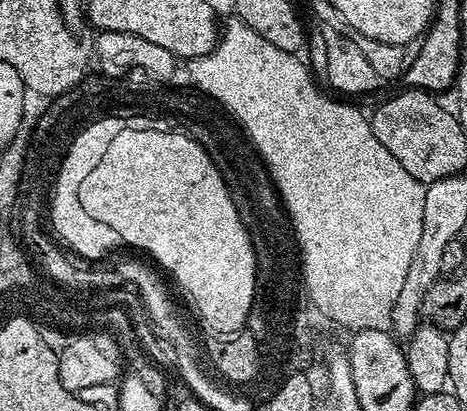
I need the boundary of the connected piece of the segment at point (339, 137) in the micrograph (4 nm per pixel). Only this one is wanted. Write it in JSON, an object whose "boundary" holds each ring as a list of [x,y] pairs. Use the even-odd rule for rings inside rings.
{"boundary":[[[229,17],[224,20],[219,31],[219,42],[209,55],[204,55],[192,60],[188,64],[189,75],[198,92],[210,92],[212,96],[217,95],[217,100],[224,101],[238,117],[244,127],[249,127],[251,141],[257,142],[260,151],[265,151],[267,165],[273,166],[273,172],[269,175],[281,183],[281,192],[289,199],[291,214],[297,215],[297,231],[303,237],[306,246],[307,283],[313,286],[313,299],[321,303],[321,308],[330,311],[334,319],[341,319],[341,324],[352,321],[354,327],[364,329],[375,329],[377,319],[386,322],[392,316],[393,302],[399,297],[399,289],[403,289],[403,280],[407,277],[407,269],[411,266],[411,257],[415,257],[415,245],[419,245],[419,229],[423,229],[423,201],[425,200],[425,187],[383,145],[379,145],[379,137],[375,137],[372,122],[357,107],[349,103],[340,103],[332,94],[324,95],[317,88],[318,80],[315,78],[304,58],[298,57],[294,52],[278,49],[271,45],[271,41],[259,37],[251,25],[247,25],[242,19]]]}

